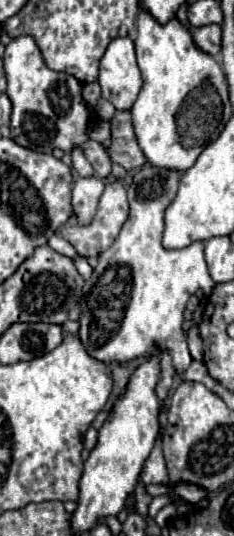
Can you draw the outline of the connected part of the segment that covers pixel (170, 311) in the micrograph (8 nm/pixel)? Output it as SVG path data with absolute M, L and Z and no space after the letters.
M142 166L130 186L130 216L118 238L100 254L98 266L84 286L84 304L78 338L86 350L102 362L128 362L150 356L158 346L172 352L175 370L184 374L192 362L186 336L182 332L188 298L200 288L214 288L204 260L204 242L192 242L186 248L166 250L162 246L164 210L178 192L182 172Z

